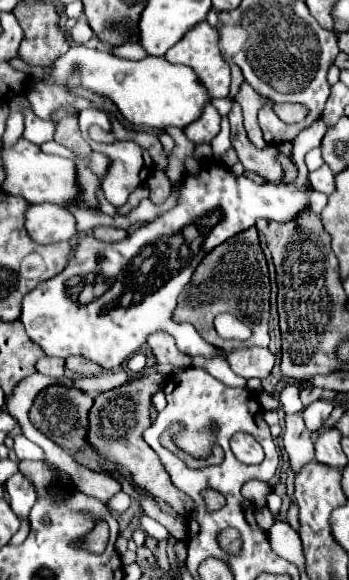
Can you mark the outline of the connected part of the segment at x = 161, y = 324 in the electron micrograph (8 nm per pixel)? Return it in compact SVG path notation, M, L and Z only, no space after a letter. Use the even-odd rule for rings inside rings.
M318 119L292 141L293 158L298 167L298 176L292 183L256 184L246 176L230 174L222 164L210 160L202 164L198 178L186 176L182 182L176 182L180 190L178 204L146 224L146 230L134 230L122 242L102 242L94 236L78 240L68 266L24 296L20 322L28 336L42 346L48 356L82 356L102 368L120 366L140 350L146 336L156 330L172 334L178 350L188 356L226 360L226 352L208 344L194 326L176 324L172 320L176 298L190 282L200 260L224 240L248 230L256 218L290 222L310 208L304 156L309 149L321 145L326 131L327 126ZM88 284L96 286L96 296L92 302L80 304L78 296Z

